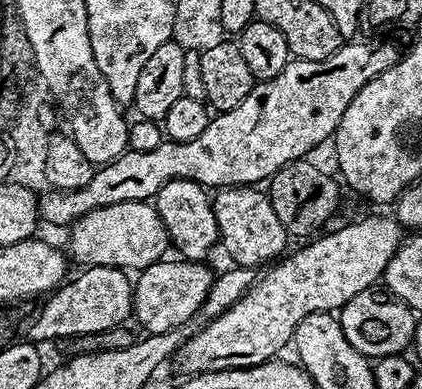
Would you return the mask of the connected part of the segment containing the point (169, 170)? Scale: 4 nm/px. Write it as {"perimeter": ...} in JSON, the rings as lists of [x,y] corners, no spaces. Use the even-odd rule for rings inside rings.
{"perimeter":[[[361,39],[353,40],[351,43],[341,44],[338,51],[334,51],[334,55],[326,55],[326,59],[318,59],[317,61],[301,61],[299,59],[289,60],[287,67],[278,75],[274,75],[274,79],[266,79],[265,81],[256,81],[252,86],[250,95],[246,95],[246,99],[242,99],[242,103],[238,103],[238,107],[234,107],[225,113],[216,113],[209,120],[206,131],[202,131],[202,135],[198,135],[198,139],[190,139],[189,141],[169,141],[164,140],[158,147],[154,147],[154,151],[125,151],[118,159],[114,159],[109,165],[97,168],[93,172],[90,183],[86,187],[80,187],[72,192],[61,193],[59,191],[48,191],[39,198],[38,213],[48,225],[64,225],[71,226],[72,222],[77,221],[82,215],[86,215],[90,211],[94,211],[98,207],[110,207],[114,203],[130,203],[131,201],[147,201],[155,198],[156,193],[166,183],[170,183],[174,179],[190,179],[197,181],[198,184],[205,187],[256,187],[261,183],[267,182],[270,178],[282,168],[283,165],[288,165],[291,161],[298,161],[309,156],[315,145],[320,145],[324,140],[331,138],[335,134],[336,129],[340,126],[342,115],[346,115],[346,107],[350,107],[350,103],[354,99],[354,95],[358,95],[358,91],[362,91],[362,87],[366,87],[366,83],[370,83],[370,79],[374,79],[378,75],[382,75],[382,71],[390,71],[390,67],[394,67],[402,56],[402,49],[396,45],[391,45],[390,42],[384,41],[388,39],[380,39],[377,45],[371,45],[368,41],[360,41]]]}

